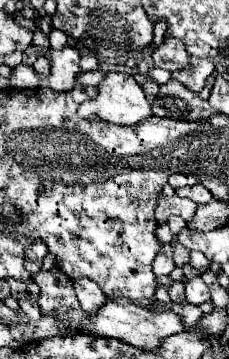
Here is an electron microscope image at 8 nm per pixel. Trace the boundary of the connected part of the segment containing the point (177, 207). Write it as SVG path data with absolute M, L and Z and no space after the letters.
M158 195L158 203L156 203L156 219L160 219L160 223L166 223L170 215L182 217L184 221L192 219L197 204L186 197L178 197L178 195Z

